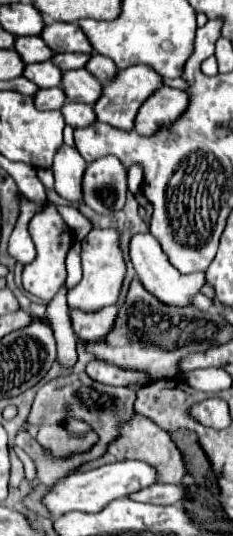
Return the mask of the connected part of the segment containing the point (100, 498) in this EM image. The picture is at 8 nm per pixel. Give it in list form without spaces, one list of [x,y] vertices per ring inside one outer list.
[[[119,461],[119,463],[111,463],[111,465],[103,465],[91,471],[83,471],[83,473],[75,473],[63,481],[59,481],[43,499],[43,503],[47,505],[51,517],[59,517],[63,513],[69,511],[87,511],[87,513],[97,513],[103,507],[107,507],[107,503],[119,499],[119,497],[127,497],[139,489],[145,489],[149,485],[157,483],[157,471],[155,467],[151,467],[145,461]]]

